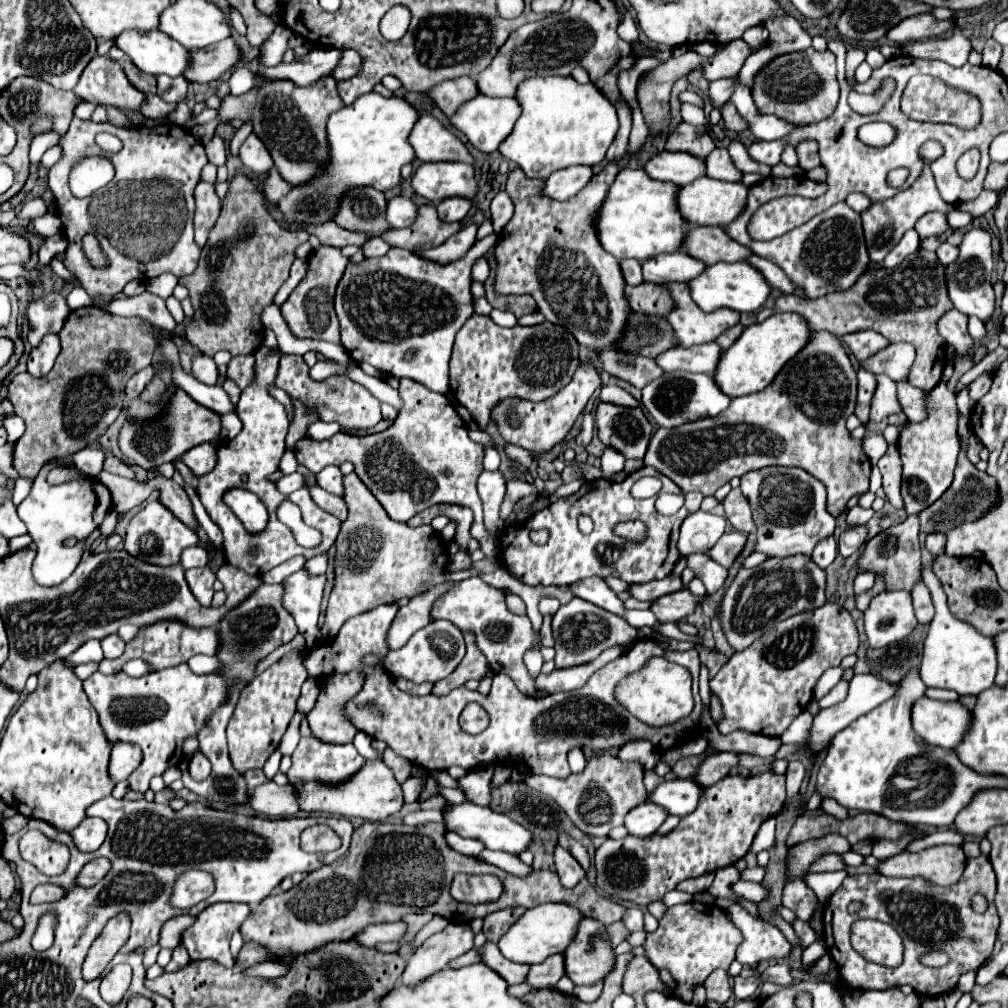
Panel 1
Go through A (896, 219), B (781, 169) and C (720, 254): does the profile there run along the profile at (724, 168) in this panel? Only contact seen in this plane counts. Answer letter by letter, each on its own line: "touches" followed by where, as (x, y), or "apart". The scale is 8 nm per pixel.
A: apart
B: apart
C: apart

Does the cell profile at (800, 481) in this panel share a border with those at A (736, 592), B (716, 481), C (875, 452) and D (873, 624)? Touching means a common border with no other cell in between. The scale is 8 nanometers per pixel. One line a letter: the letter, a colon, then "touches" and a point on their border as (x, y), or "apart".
A: touches (791, 555)
B: touches (806, 472)
C: apart
D: apart

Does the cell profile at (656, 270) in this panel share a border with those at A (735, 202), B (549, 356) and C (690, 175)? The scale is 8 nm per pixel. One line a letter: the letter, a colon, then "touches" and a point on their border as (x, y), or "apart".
A: apart
B: apart
C: apart

